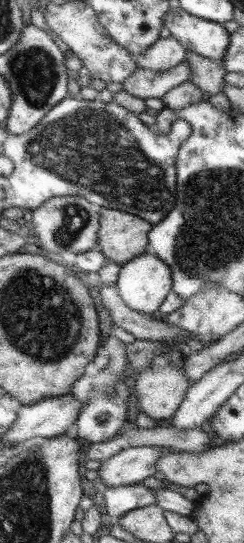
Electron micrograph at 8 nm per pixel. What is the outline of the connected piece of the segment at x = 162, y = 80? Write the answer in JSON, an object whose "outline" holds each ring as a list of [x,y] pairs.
{"outline":[[[187,59],[179,63],[173,69],[167,71],[145,71],[136,70],[122,84],[123,90],[133,97],[139,99],[149,99],[149,97],[161,98],[174,87],[190,81],[191,69]]]}

